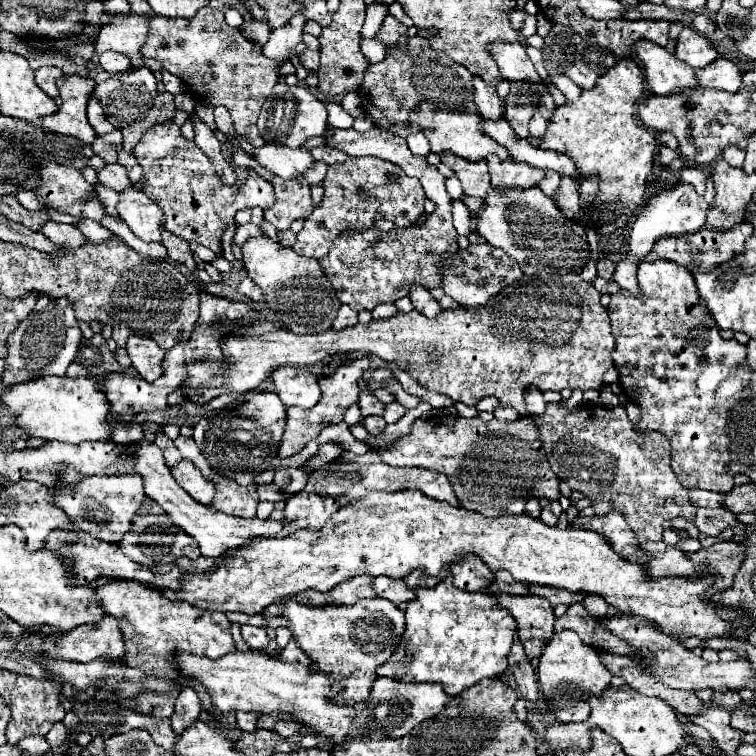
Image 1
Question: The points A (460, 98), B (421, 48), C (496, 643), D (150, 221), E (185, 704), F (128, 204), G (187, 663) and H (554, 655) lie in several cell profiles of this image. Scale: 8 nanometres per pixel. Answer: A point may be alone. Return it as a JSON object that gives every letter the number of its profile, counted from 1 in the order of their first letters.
{"A":1,"B":1,"C":2,"D":3,"E":4,"F":3,"G":5,"H":6}

